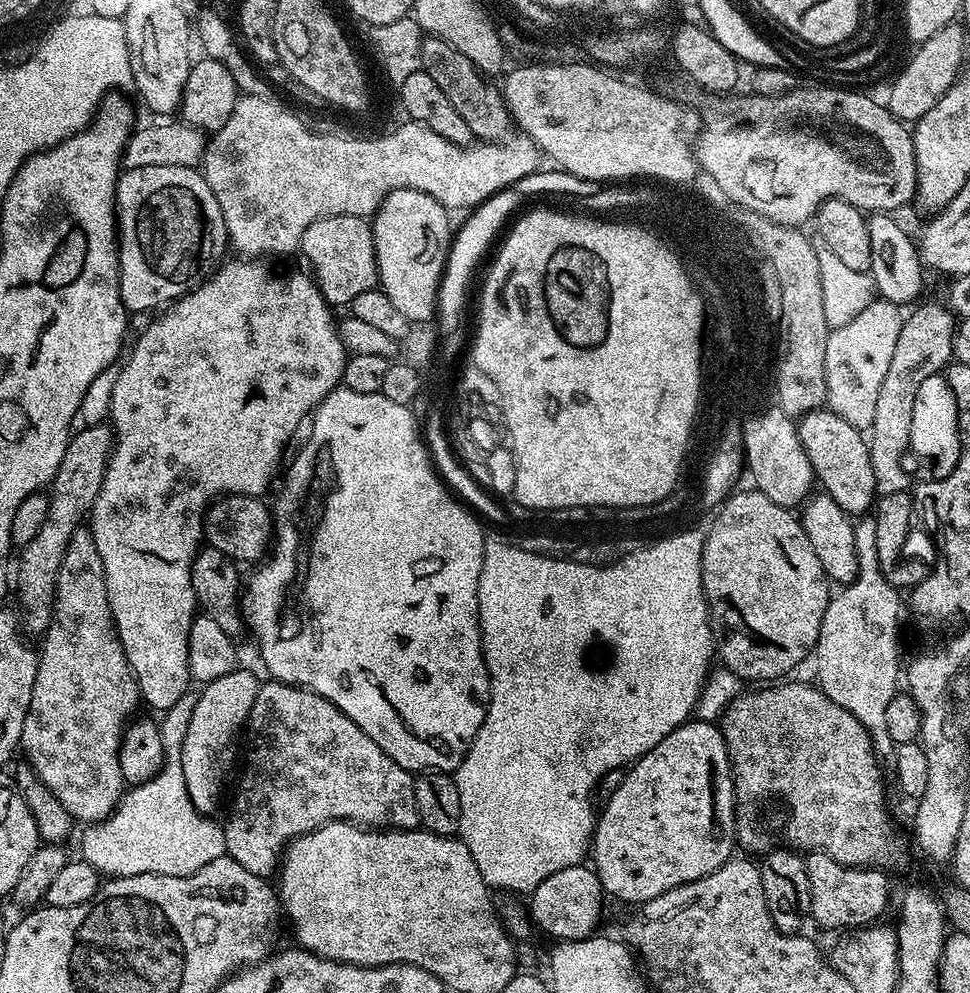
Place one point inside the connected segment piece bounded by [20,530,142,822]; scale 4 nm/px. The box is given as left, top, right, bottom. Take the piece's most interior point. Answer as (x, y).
(84, 689)

